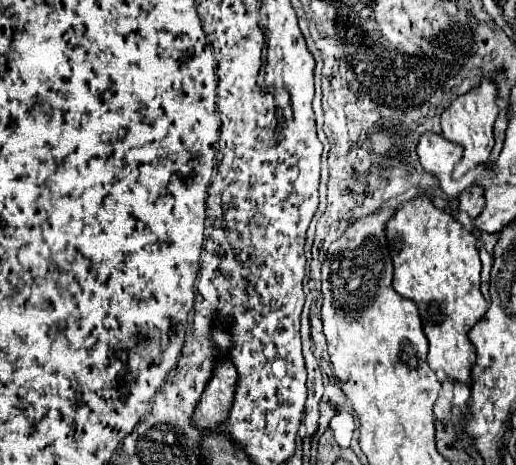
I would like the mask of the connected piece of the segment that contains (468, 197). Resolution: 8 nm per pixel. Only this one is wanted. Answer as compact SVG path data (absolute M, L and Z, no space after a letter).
M472 187L472 189L468 189L468 191L464 191L464 193L460 195L460 207L458 207L458 211L460 211L460 213L466 213L470 219L476 219L476 217L480 215L482 207L484 207L482 189Z

